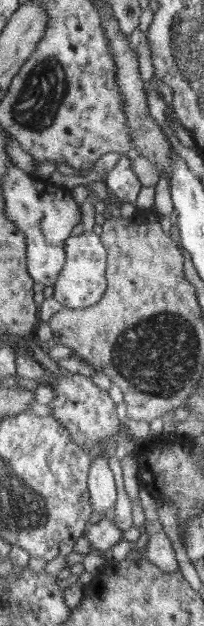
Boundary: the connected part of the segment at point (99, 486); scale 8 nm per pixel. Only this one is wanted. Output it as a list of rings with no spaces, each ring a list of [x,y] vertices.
[[[108,456],[91,459],[90,468],[91,505],[93,512],[97,511],[102,518],[107,518],[106,510],[116,502],[116,485],[108,459]]]

